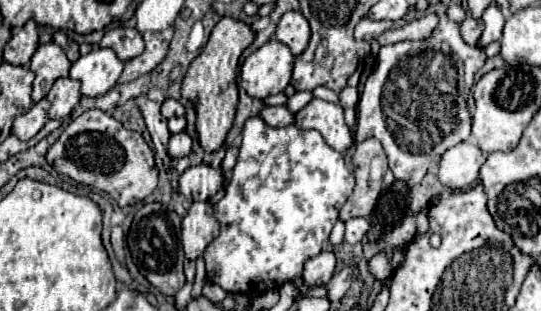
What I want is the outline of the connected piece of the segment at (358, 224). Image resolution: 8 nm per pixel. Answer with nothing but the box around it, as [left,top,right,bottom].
[346,217,370,243]

